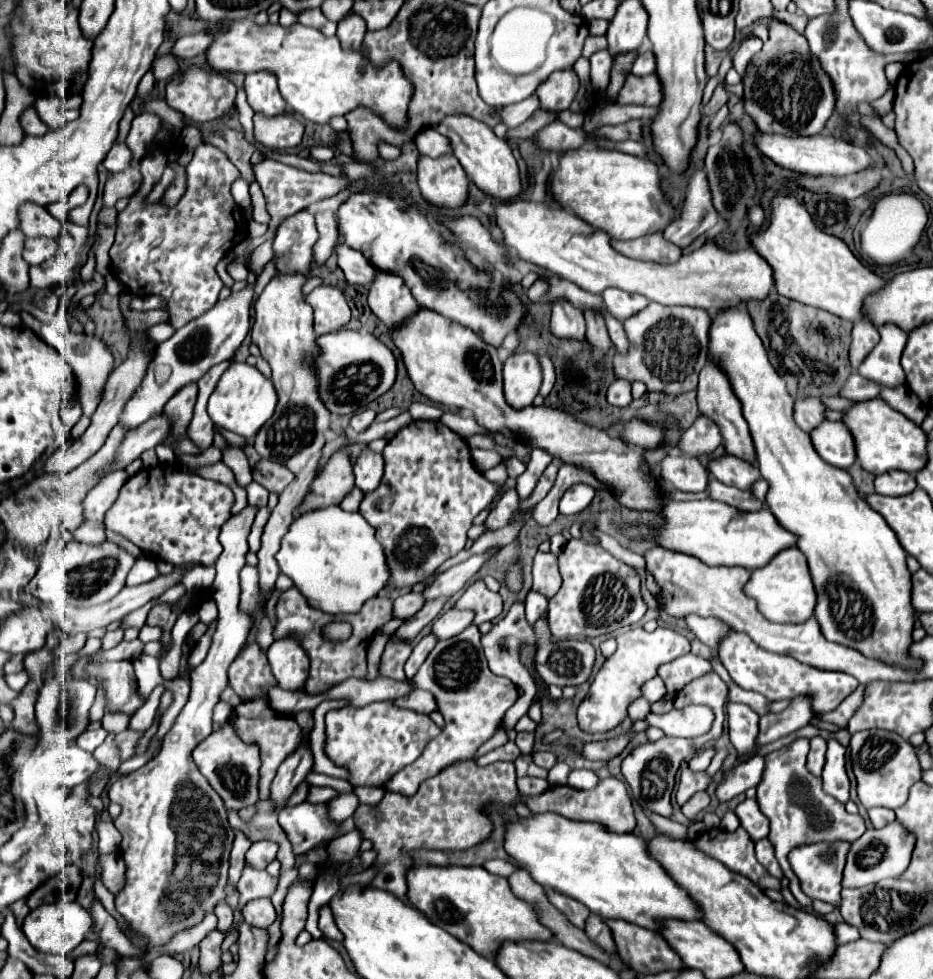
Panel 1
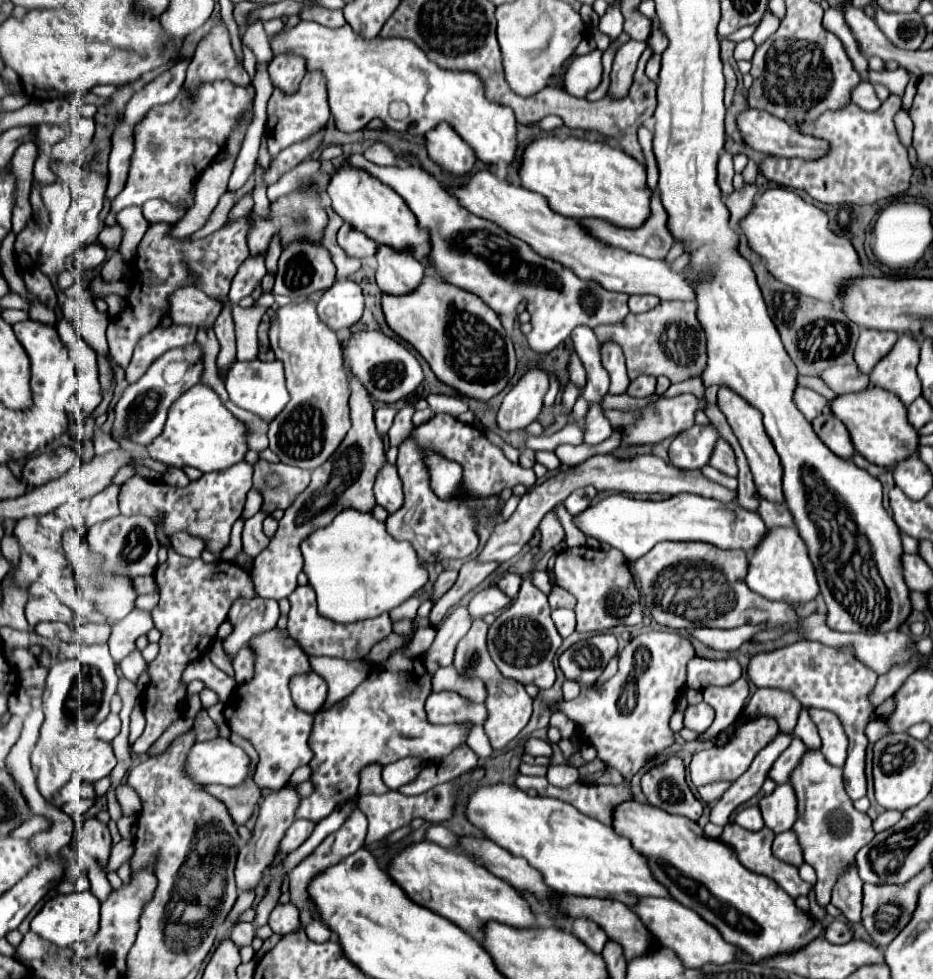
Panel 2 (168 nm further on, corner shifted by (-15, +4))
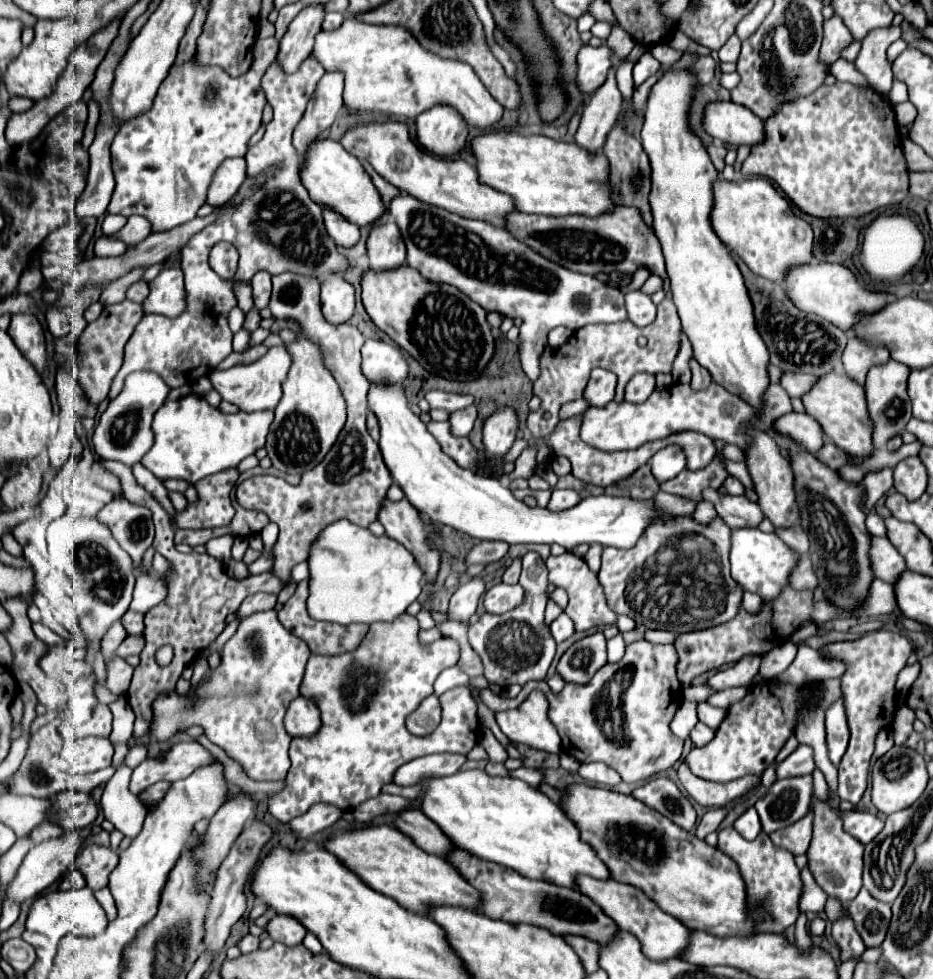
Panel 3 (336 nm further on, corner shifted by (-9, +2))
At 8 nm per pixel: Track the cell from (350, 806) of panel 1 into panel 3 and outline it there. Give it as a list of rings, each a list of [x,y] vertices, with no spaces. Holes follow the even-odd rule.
[[[429,754],[415,758],[401,768],[397,768],[393,782],[397,786],[413,786],[429,780],[431,776],[449,776],[455,774],[467,758],[461,754]]]

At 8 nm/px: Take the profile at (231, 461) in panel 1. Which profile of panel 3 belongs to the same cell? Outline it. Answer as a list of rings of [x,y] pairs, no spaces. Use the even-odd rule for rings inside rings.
[[[225,534],[221,538],[213,538],[207,544],[207,554],[221,560],[223,564],[227,564],[231,560],[231,546],[233,546],[233,536]]]

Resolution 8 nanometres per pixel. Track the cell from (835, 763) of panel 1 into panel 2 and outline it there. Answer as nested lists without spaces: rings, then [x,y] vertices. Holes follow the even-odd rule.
[[[795,642],[791,646],[773,650],[769,654],[757,654],[749,662],[749,678],[757,688],[785,688],[793,692],[793,696],[803,706],[823,708],[839,714],[843,728],[849,736],[849,756],[845,762],[845,790],[847,794],[865,794],[865,752],[867,752],[867,736],[865,726],[869,724],[875,706],[869,702],[869,694],[877,682],[877,674],[857,660],[851,646],[825,646],[821,642]]]

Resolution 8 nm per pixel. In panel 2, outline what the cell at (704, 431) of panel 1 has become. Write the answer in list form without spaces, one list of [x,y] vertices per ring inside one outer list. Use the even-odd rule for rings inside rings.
[[[691,426],[689,430],[675,436],[675,440],[669,446],[669,460],[671,466],[677,466],[681,470],[699,470],[703,468],[709,458],[711,450],[715,448],[715,442],[719,440],[719,434],[715,426]]]

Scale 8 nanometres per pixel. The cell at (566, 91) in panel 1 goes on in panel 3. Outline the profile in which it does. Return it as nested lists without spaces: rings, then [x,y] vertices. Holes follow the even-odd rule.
[[[583,46],[577,54],[577,86],[581,92],[585,94],[593,94],[607,78],[607,70],[611,68],[613,60],[611,60],[611,52],[607,46],[599,46],[599,48],[593,48],[593,46]]]

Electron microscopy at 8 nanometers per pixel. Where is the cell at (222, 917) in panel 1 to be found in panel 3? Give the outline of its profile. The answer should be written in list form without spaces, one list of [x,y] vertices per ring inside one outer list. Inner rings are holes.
[[[247,934],[247,936],[243,936],[241,940],[239,940],[239,950],[241,950],[241,954],[247,954],[247,952],[253,952],[253,950],[257,950],[257,946],[259,946],[259,938],[255,938],[253,934]]]

